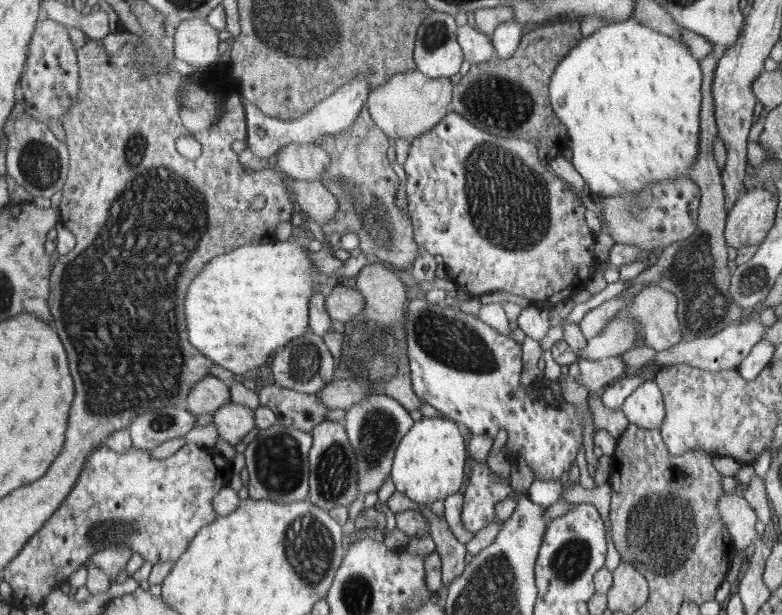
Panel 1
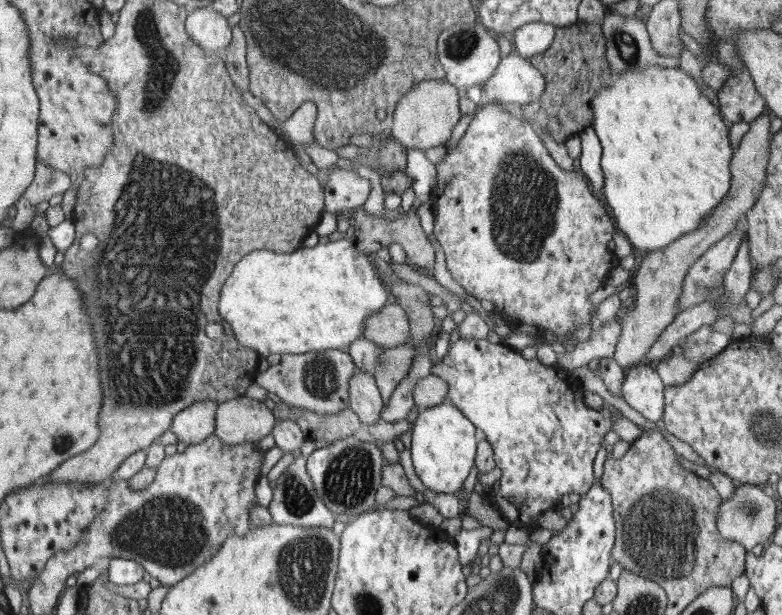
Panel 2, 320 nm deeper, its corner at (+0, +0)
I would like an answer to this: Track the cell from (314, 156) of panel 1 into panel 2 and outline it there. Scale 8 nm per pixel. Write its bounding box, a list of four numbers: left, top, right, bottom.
[325,169,372,213]

